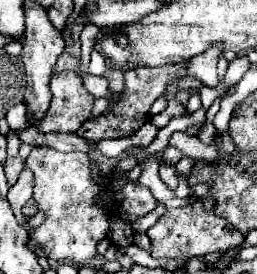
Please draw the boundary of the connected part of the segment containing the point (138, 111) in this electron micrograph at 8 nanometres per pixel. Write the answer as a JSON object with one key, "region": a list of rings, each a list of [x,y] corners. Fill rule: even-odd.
{"region":[[[187,63],[165,65],[165,67],[137,67],[133,71],[125,71],[125,85],[123,85],[121,97],[111,103],[111,109],[103,111],[97,117],[87,119],[81,125],[81,129],[77,131],[77,135],[89,137],[89,139],[99,139],[99,141],[103,137],[127,137],[127,135],[133,135],[143,125],[145,117],[149,115],[149,109],[151,109],[153,101],[159,95],[163,95],[165,83],[169,83],[169,75],[179,75],[181,77],[181,71],[185,71],[185,67],[187,67]]]}

